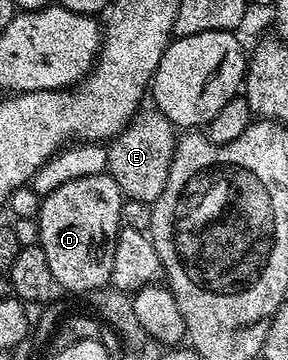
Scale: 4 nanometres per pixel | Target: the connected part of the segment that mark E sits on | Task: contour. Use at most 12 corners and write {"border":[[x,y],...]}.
{"border":[[157,110],[107,145],[125,199],[153,204],[178,138]]}

